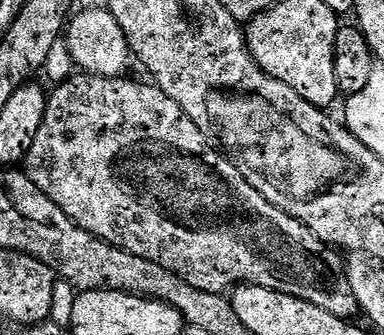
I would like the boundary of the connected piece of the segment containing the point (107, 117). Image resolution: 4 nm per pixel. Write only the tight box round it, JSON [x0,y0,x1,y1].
[24,75,360,319]

